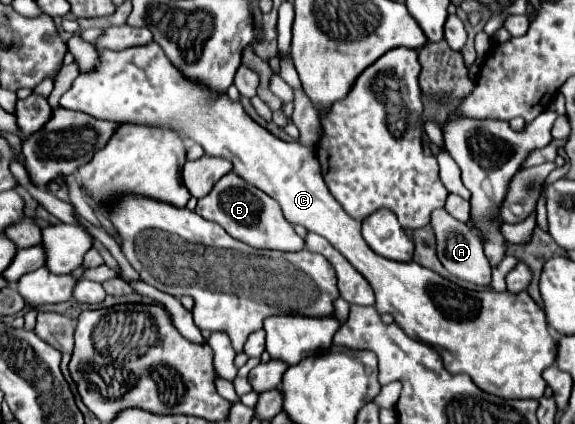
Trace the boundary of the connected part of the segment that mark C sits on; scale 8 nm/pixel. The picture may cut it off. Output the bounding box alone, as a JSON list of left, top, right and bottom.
[60,41,556,399]

